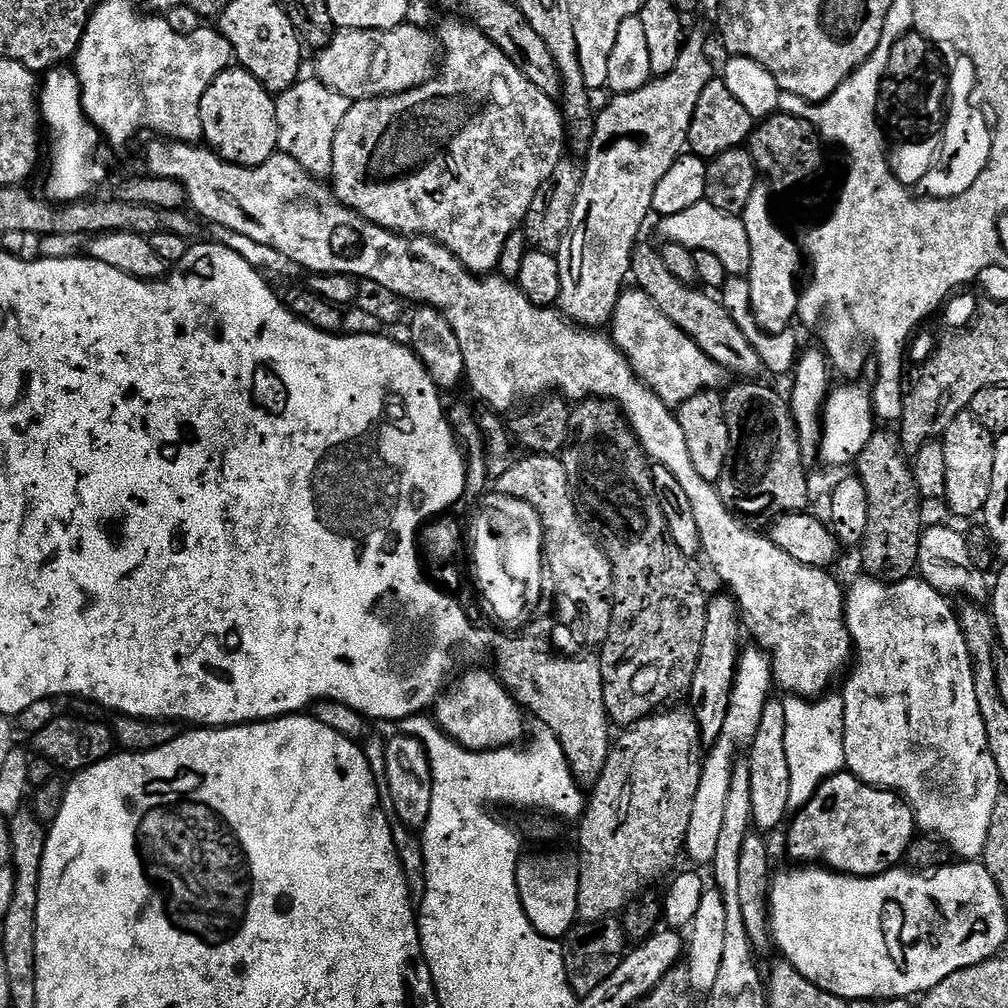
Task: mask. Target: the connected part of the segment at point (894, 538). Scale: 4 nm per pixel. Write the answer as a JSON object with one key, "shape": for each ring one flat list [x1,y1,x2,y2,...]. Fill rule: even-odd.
{"shape":[[877,430,854,461,855,475,866,488,866,534,858,545,863,575,881,580,884,584,897,584,913,579,917,571,920,545,920,504,922,497,912,477,912,465,900,447,900,437,895,431]]}

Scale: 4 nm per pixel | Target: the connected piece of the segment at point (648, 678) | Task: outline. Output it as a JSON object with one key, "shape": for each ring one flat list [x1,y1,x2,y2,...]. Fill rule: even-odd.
{"shape":[[599,398,579,401,572,408,568,444,564,447,563,452,559,453,559,457,566,470,568,488,572,492,573,502,576,503,576,511,580,513,581,517,586,518,592,535,596,537,600,547,603,548,612,567,613,585,610,593,611,599,614,601,612,604,612,625,598,655,600,669,602,670,602,682,604,683,604,701,606,702,609,721,613,725,631,726,637,724,642,718,661,711,665,706,679,701,676,700,679,696,680,699,687,697,690,686,694,682,694,670,698,670,698,654,702,654,702,634,706,634,706,610,708,609,709,597,704,596,703,590,700,589,700,580,696,577,695,570,692,569,693,561,684,556,682,550,678,550,678,546,670,538,666,518,662,514,662,510,658,506,658,498,654,494,650,461,644,454,644,447,640,445,636,436,632,433,632,425,628,423,628,420,622,414,622,410,616,405,616,401]]}

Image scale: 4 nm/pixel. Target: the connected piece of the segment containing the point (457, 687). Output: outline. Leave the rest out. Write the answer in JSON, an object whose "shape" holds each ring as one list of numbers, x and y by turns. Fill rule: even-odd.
{"shape":[[491,671,457,675,441,692,434,705,436,725,454,742,475,752,488,748,507,748,521,743,524,736,525,713]]}

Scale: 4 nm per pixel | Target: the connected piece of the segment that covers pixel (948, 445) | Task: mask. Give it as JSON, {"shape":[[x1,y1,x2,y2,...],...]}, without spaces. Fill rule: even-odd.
{"shape":[[965,410,950,422,950,426,942,437,946,454,946,490,944,500,948,508,956,516,979,517,986,506,986,498,990,498,990,482,994,478,994,446,993,433,988,431,971,411]]}

